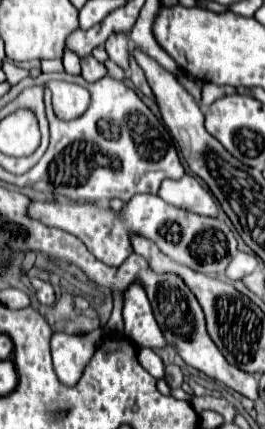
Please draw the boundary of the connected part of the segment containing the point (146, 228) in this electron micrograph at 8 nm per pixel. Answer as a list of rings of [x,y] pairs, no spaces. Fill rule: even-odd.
[[[137,194],[131,198],[129,204],[121,212],[113,212],[109,206],[103,204],[75,204],[75,202],[39,202],[31,200],[27,208],[27,216],[41,220],[47,226],[65,230],[85,242],[89,252],[107,266],[121,266],[125,258],[131,255],[131,232],[143,234],[145,238],[153,240],[163,254],[173,258],[179,264],[191,266],[203,274],[223,274],[229,266],[233,254],[237,252],[237,238],[231,228],[219,220],[201,214],[191,214],[187,210],[175,208],[153,194]],[[193,238],[195,238],[195,254],[193,254]]]

